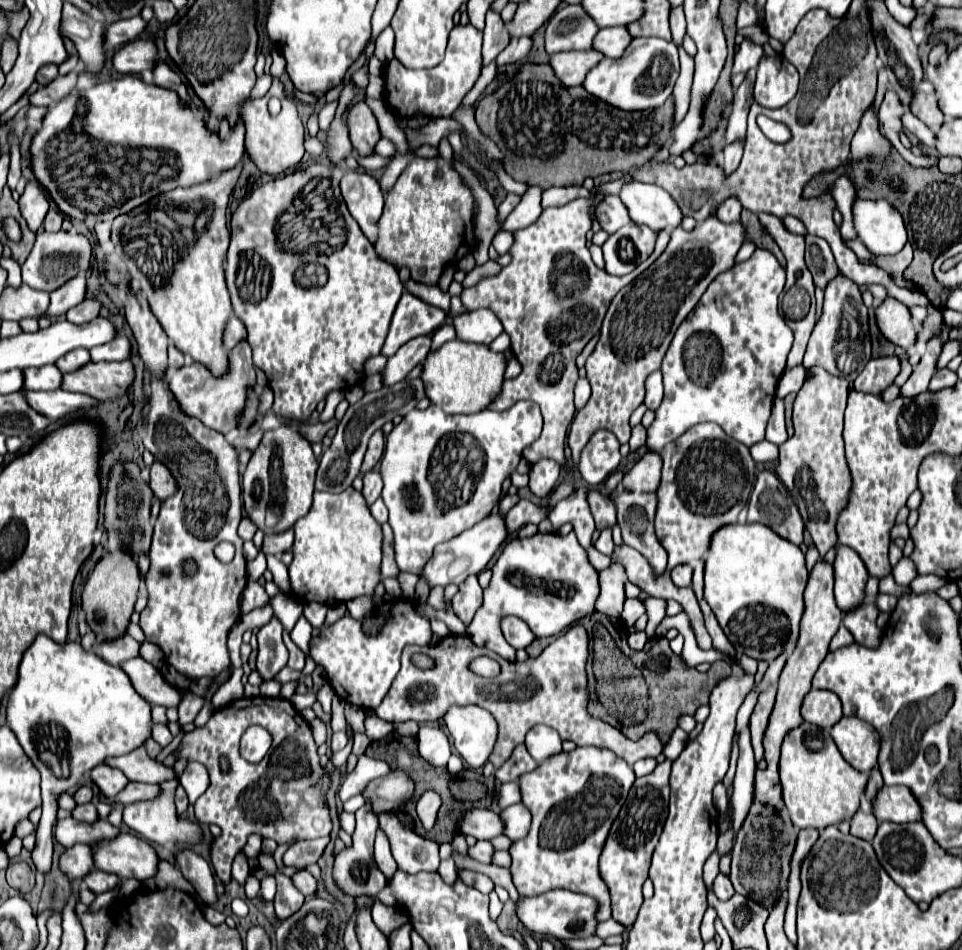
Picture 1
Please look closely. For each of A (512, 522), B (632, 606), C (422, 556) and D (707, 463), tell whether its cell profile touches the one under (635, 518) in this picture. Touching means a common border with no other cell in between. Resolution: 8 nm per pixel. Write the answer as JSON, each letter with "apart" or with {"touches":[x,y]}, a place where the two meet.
{"A":"apart","B":"apart","C":"apart","D":{"touches":[656,534]}}

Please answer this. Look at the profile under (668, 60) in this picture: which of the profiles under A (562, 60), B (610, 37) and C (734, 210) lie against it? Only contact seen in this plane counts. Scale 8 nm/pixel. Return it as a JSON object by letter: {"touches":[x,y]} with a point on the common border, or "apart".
{"A":{"touches":[590,69]},"B":{"touches":[622,54]},"C":"apart"}

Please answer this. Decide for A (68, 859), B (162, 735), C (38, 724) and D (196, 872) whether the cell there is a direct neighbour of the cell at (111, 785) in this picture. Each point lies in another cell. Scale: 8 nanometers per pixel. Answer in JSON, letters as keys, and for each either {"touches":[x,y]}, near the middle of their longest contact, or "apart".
{"A":"apart","B":"apart","C":{"touches":[94,766]},"D":"apart"}

